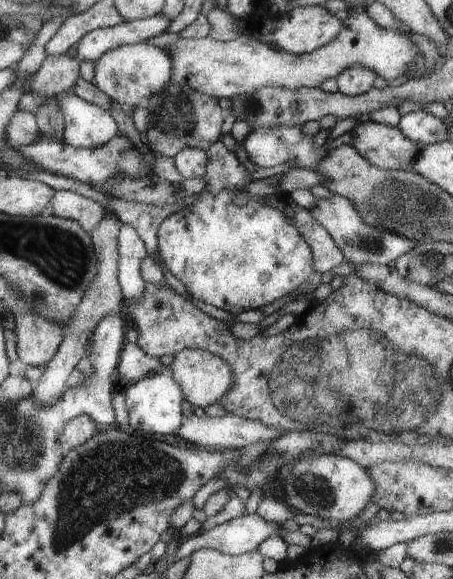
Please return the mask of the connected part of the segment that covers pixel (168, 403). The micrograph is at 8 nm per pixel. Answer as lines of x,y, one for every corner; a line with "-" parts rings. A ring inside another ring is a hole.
151,373
138,381
125,385
126,407
132,429
144,434
172,434
180,429
184,420
182,404
185,392
180,383
170,373

